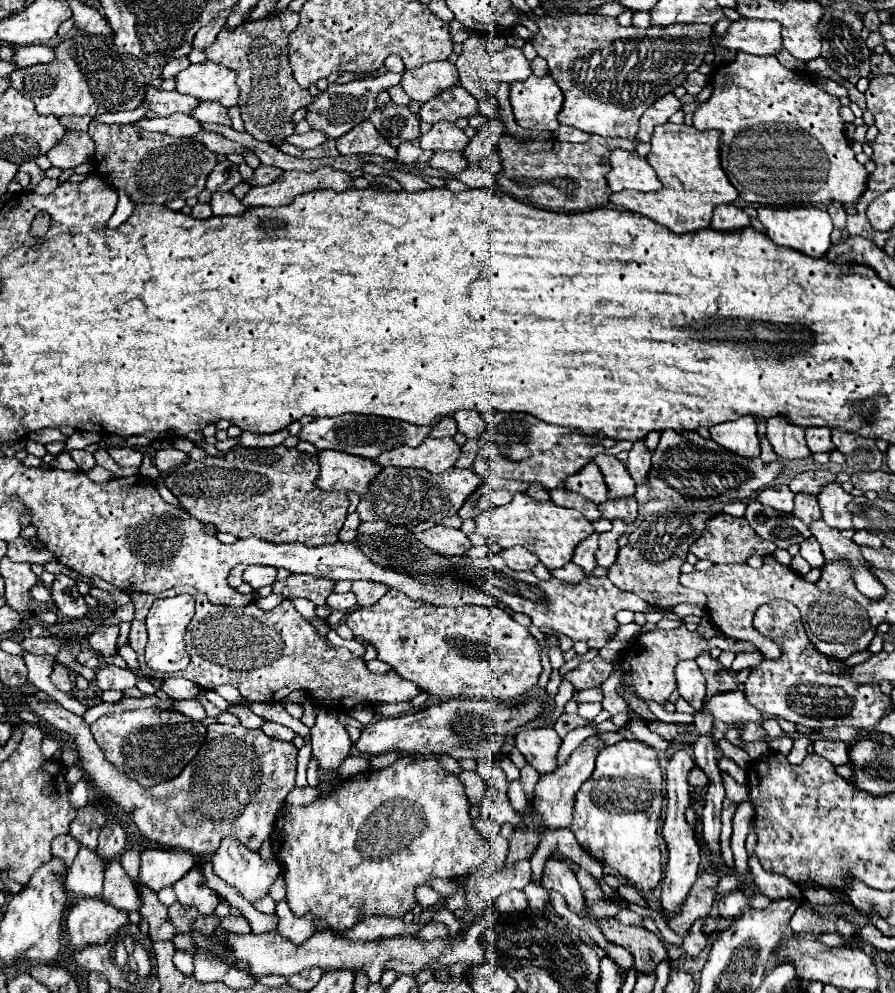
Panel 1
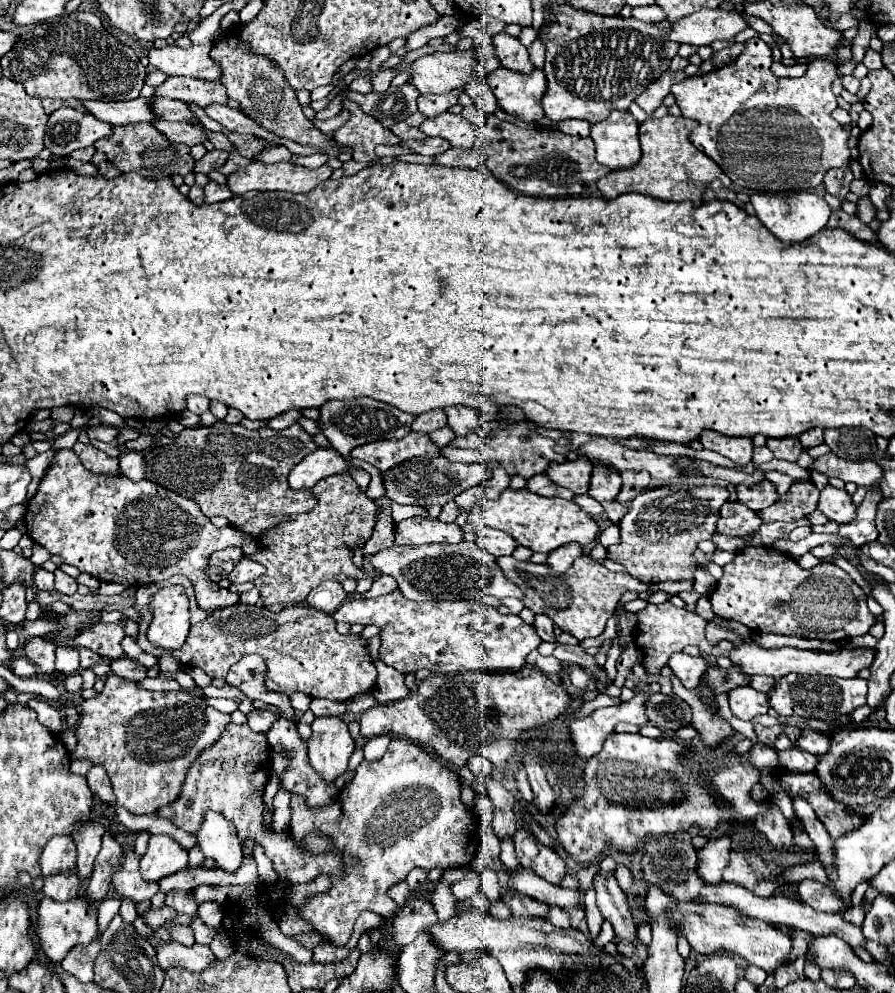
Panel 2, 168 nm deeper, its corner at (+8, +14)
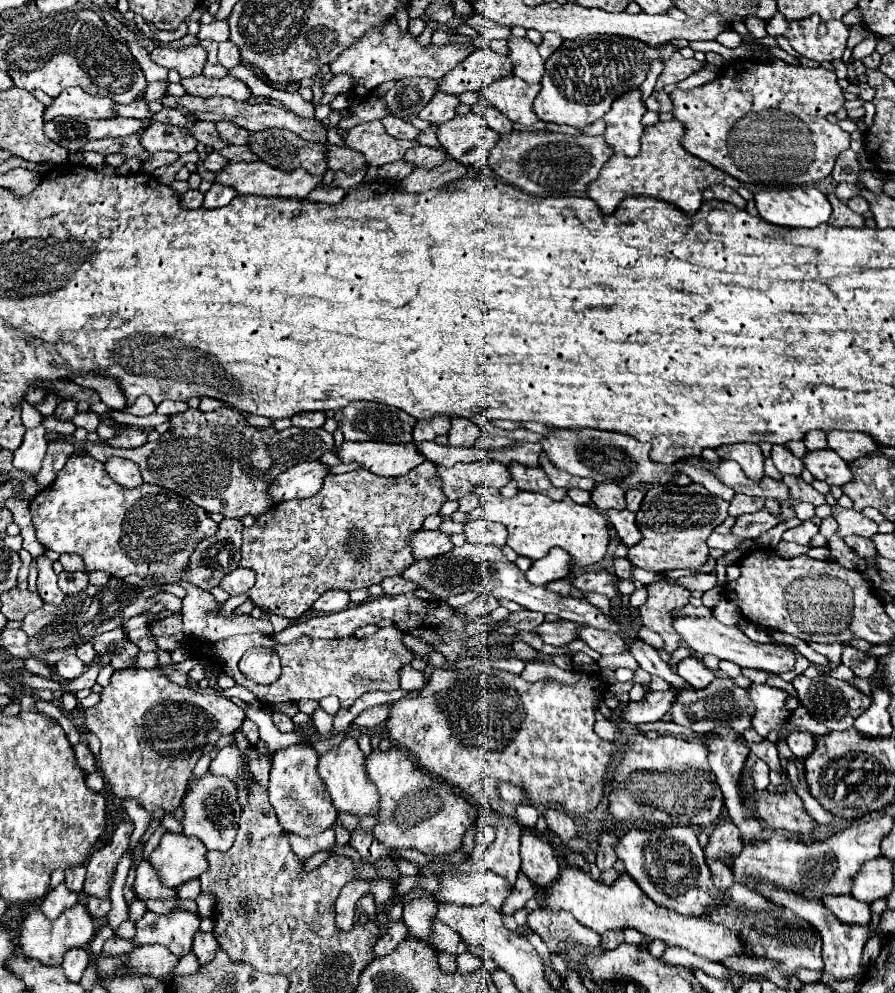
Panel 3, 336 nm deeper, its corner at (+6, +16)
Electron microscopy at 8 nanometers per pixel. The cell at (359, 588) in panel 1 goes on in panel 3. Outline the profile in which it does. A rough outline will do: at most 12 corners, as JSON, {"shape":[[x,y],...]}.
{"shape":[[403,576],[385,578],[381,582],[385,594],[409,594],[417,584]]}

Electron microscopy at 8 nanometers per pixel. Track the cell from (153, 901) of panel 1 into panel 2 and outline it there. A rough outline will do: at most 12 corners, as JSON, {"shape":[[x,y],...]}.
{"shape":[[173,924],[171,940],[195,944],[191,926]]}

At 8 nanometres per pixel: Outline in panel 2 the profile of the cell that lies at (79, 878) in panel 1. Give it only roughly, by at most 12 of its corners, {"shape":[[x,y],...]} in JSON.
{"shape":[[51,874],[43,880],[43,892],[53,900],[71,900],[79,894],[81,878]]}

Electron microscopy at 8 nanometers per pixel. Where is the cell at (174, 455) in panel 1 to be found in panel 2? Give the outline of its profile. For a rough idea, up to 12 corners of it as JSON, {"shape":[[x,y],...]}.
{"shape":[[153,434],[125,442],[129,450],[145,452],[153,446]]}

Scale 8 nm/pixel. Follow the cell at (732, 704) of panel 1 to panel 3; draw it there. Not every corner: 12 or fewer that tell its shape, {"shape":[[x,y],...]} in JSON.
{"shape":[[753,684],[757,706],[753,728],[767,738],[791,718],[789,694],[769,684]]}

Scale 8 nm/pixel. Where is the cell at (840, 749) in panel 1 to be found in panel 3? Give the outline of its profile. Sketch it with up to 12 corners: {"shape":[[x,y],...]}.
{"shape":[[791,732],[785,742],[795,758],[815,748],[809,732]]}

